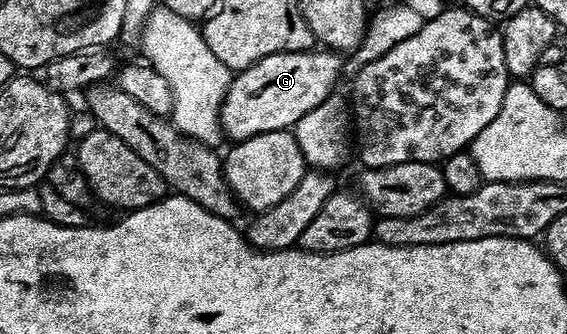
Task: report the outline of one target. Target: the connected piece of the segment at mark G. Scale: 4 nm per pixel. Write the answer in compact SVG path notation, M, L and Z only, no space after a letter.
M331 49L283 51L262 57L239 72L220 106L220 129L232 141L267 131L287 131L337 90L341 56Z

